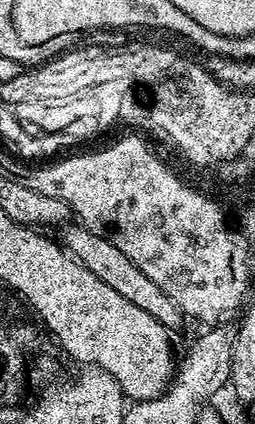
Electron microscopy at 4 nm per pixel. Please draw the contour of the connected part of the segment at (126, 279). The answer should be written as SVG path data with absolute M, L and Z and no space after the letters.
M78 221L69 222L62 230L64 231L62 237L60 236L61 244L80 263L86 265L96 277L105 281L110 288L117 290L122 297L150 313L152 317L158 320L164 327L167 327L168 330L175 331L175 329L181 327L182 321L184 322L183 312L164 290L159 289L158 285L154 284L150 277L147 277L146 273L142 273L134 265L130 257L126 256L126 253L122 253L120 249L115 248L110 240L102 235L94 234L88 227Z

